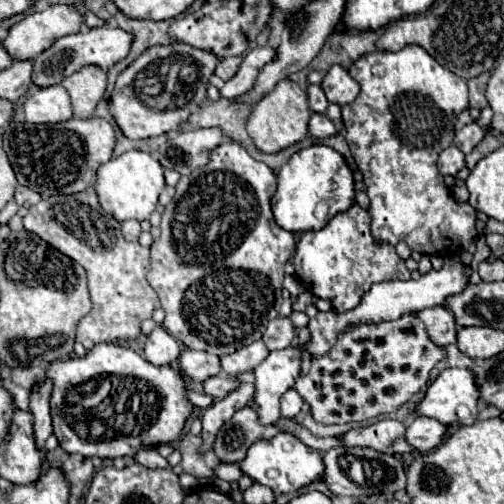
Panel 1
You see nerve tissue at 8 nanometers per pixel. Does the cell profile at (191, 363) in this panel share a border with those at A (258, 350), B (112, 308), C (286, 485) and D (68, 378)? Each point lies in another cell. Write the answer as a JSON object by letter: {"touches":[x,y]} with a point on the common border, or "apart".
{"A":{"touches":[220,365]},"B":"apart","C":"apart","D":{"touches":[181,373]}}

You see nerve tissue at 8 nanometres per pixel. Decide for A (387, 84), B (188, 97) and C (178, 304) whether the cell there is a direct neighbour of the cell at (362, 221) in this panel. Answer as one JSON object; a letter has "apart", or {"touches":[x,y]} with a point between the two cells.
{"A":{"touches":[371,233]},"B":"apart","C":{"touches":[294,250]}}

